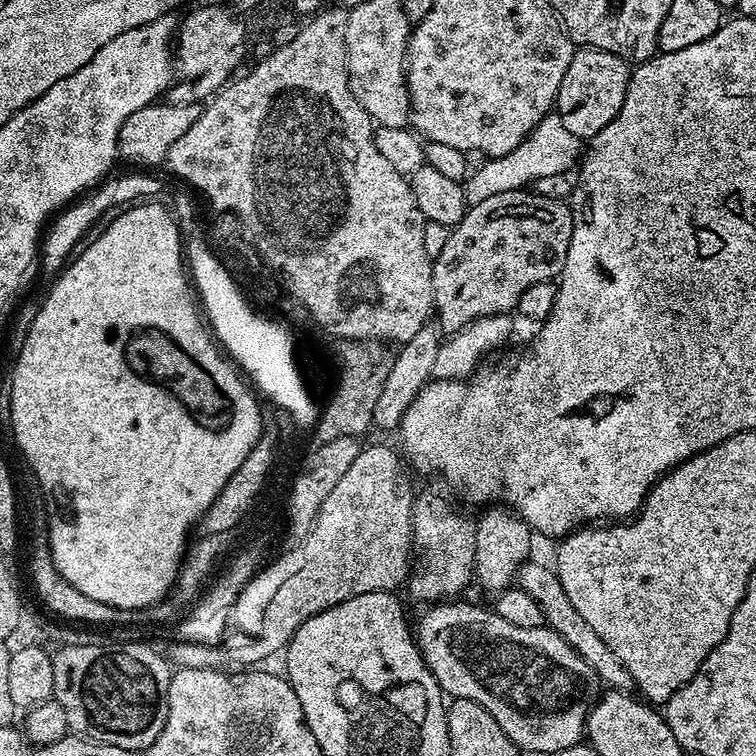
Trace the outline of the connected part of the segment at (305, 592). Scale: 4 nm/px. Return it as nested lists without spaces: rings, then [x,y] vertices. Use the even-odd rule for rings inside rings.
[[[384,444],[361,447],[350,470],[326,494],[314,526],[303,537],[300,565],[293,567],[291,577],[275,591],[262,630],[247,641],[244,656],[252,663],[249,665],[259,665],[259,660],[275,652],[283,653],[292,635],[311,616],[358,594],[396,592],[407,581],[414,560],[413,499],[414,489],[404,477],[399,458]]]

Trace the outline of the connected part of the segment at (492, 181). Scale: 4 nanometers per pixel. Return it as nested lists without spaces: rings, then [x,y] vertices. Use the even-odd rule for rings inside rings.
[[[549,114],[546,118],[542,118],[542,122],[538,122],[538,126],[534,126],[532,133],[521,144],[514,146],[514,150],[510,150],[510,154],[493,156],[480,162],[484,164],[478,165],[477,168],[476,165],[473,167],[470,175],[462,184],[464,199],[469,205],[473,205],[482,202],[482,198],[490,198],[494,194],[506,194],[527,189],[529,186],[535,185],[538,178],[546,178],[549,174],[562,174],[569,171],[581,159],[581,156],[581,140],[574,134],[570,134],[570,129],[562,123],[560,116]]]

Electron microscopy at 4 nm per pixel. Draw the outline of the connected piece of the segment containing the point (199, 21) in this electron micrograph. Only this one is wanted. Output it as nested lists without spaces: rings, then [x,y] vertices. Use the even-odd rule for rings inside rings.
[[[204,4],[196,8],[185,20],[181,19],[174,36],[174,83],[166,96],[173,104],[200,104],[216,95],[225,84],[233,79],[236,67],[248,52],[248,28],[231,7],[220,4]]]

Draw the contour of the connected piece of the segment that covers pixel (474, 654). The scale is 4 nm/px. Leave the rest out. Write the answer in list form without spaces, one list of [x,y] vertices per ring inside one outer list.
[[[463,599],[451,602],[432,602],[414,620],[414,639],[420,657],[434,674],[441,692],[452,700],[478,702],[502,726],[502,734],[514,742],[521,753],[566,750],[581,743],[586,736],[588,709],[602,692],[602,681],[596,672],[553,628],[523,628],[498,618],[495,610],[488,612],[476,604],[463,604]]]

